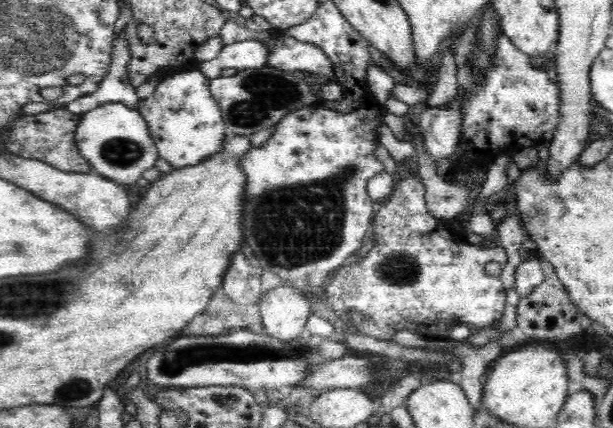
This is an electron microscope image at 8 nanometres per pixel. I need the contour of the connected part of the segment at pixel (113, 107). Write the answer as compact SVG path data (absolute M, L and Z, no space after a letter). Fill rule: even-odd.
M107 102L82 114L77 123L76 146L84 160L88 161L93 172L116 181L118 184L132 184L160 159L156 141L148 132L148 123L144 121L138 109L132 109L122 102Z

